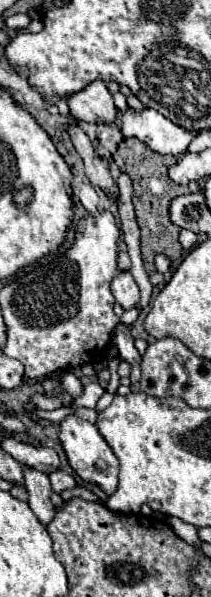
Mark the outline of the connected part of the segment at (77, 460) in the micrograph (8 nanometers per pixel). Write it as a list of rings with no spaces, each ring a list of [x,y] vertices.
[[[69,416],[67,420],[61,422],[61,444],[65,448],[65,454],[69,458],[71,468],[89,484],[99,486],[107,496],[111,496],[117,490],[117,474],[119,474],[119,460],[109,448],[109,444],[103,440],[99,434],[97,426],[91,422],[85,422],[77,416]]]

